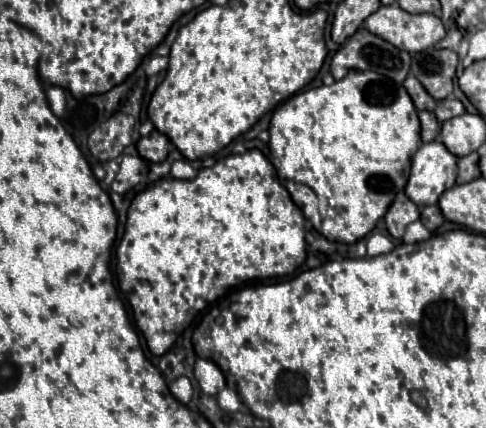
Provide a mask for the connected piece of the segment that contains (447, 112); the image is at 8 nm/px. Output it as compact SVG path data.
M442 99L442 101L438 101L434 113L436 113L438 121L444 123L444 121L448 121L450 117L462 115L462 113L464 113L464 105L462 105L458 99Z

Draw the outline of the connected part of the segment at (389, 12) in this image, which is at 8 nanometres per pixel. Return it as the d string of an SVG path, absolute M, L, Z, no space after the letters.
M396 3L382 5L364 21L364 27L392 45L398 45L398 49L406 49L408 53L428 49L446 35L440 17L432 13L412 15L400 9Z

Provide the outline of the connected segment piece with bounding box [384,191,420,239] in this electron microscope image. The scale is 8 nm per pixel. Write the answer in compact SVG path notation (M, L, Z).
M400 191L396 199L392 201L384 219L386 219L386 227L390 235L396 239L402 239L406 233L406 227L420 219L420 209L404 191Z

